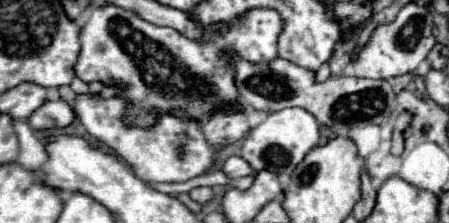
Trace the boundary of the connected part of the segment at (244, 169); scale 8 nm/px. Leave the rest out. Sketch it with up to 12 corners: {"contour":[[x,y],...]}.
{"contour":[[229,157],[223,173],[229,179],[253,175],[251,165],[241,157]]}

